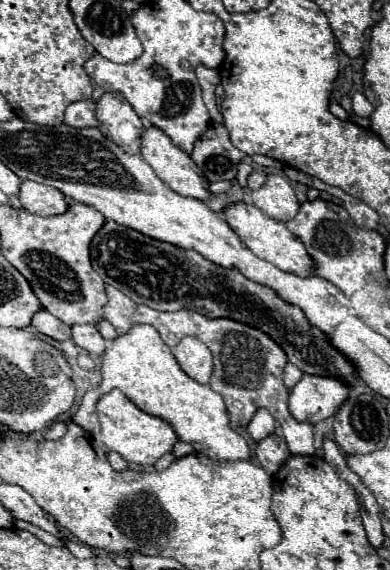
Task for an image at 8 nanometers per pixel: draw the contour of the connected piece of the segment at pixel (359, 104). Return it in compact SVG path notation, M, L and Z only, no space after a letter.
M356 92L354 96L352 96L352 112L356 114L356 116L362 116L362 118L368 118L370 114L372 114L372 104L366 100L366 96L362 94L362 92Z

